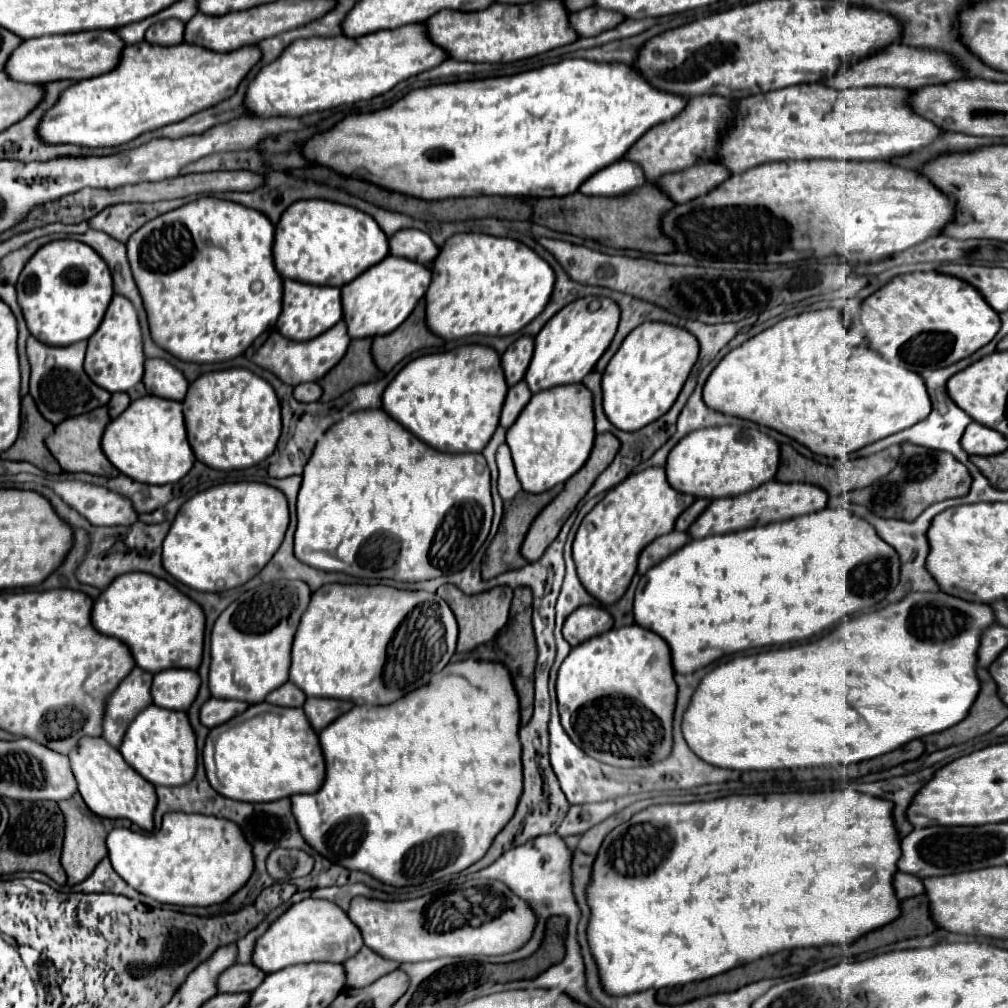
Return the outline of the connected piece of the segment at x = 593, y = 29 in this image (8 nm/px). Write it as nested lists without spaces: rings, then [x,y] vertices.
[[[587,7],[583,11],[571,13],[571,25],[581,37],[599,35],[607,29],[617,27],[621,21],[623,21],[621,13],[613,13],[609,9],[597,9],[597,7]]]

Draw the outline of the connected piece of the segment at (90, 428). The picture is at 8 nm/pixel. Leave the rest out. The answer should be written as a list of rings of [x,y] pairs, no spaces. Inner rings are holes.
[[[97,407],[89,413],[69,417],[55,427],[55,431],[45,439],[45,445],[51,451],[51,455],[57,459],[57,463],[61,465],[63,471],[69,471],[69,473],[87,471],[87,473],[105,475],[105,477],[117,477],[119,471],[109,463],[105,453],[101,451],[101,437],[103,437],[103,431],[109,421],[111,421],[111,417],[107,413],[107,407]]]

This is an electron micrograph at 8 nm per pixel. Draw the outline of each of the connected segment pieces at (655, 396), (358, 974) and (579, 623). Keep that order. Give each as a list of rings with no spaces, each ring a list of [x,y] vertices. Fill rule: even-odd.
[[[647,321],[635,327],[603,373],[603,409],[621,431],[637,431],[665,415],[699,357],[699,341],[683,327]]]
[[[361,947],[361,951],[349,961],[345,961],[343,965],[347,971],[347,987],[367,987],[379,977],[399,969],[397,961],[385,959],[369,947]]]
[[[585,605],[585,609],[577,609],[577,613],[571,613],[563,625],[563,637],[571,647],[577,647],[579,643],[601,635],[613,627],[611,615],[603,607]]]

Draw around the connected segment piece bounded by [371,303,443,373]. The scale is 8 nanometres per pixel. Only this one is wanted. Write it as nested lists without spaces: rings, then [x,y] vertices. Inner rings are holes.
[[[423,303],[417,305],[413,311],[413,317],[401,325],[401,329],[395,329],[393,333],[385,337],[375,337],[371,343],[371,355],[375,365],[381,371],[391,371],[403,357],[407,357],[411,351],[429,347],[429,345],[441,345],[443,339],[433,335],[425,325],[425,309]]]

